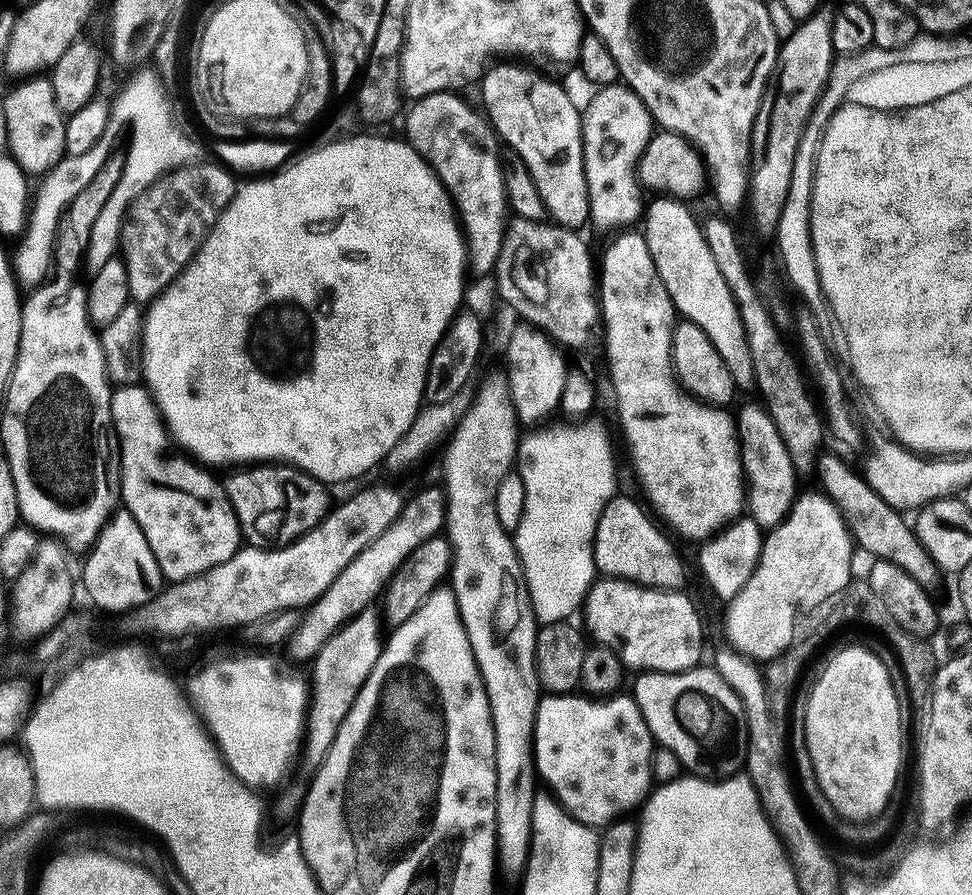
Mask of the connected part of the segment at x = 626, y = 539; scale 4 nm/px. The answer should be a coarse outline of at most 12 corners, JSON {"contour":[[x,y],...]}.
{"contour":[[623,494],[600,516],[601,577],[680,590],[684,568]]}

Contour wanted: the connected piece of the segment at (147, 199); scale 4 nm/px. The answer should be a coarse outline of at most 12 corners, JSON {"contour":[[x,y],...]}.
{"contour":[[213,164],[165,179],[128,209],[128,294],[179,280],[236,196]]}

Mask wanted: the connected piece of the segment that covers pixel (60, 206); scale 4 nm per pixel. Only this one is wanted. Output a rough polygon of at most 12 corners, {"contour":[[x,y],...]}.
{"contour":[[65,158],[43,177],[14,275],[35,286],[49,275],[64,207],[79,194]]}

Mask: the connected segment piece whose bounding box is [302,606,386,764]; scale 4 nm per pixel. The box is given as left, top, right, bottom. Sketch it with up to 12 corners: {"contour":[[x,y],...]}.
{"contour":[[372,606],[311,661],[302,750],[319,764],[384,650]]}

